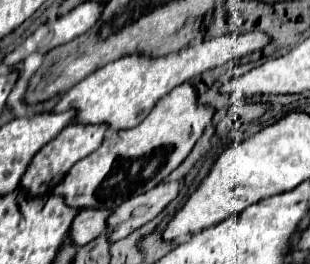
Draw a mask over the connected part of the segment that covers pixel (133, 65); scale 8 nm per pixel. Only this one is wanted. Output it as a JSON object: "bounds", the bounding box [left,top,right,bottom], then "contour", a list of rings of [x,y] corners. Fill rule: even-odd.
{"bounds":[64,30,272,130],"contour":[[[258,30],[242,32],[242,34],[228,32],[224,36],[192,44],[192,46],[182,48],[180,52],[168,54],[168,56],[150,58],[146,54],[132,54],[132,56],[120,58],[120,60],[110,62],[104,68],[92,72],[82,82],[72,86],[64,96],[76,96],[72,106],[78,110],[78,116],[74,122],[86,122],[86,124],[106,122],[112,130],[132,128],[138,122],[142,122],[142,118],[146,118],[146,114],[150,114],[154,104],[160,98],[164,98],[166,94],[170,94],[172,88],[200,76],[202,72],[206,72],[210,68],[222,66],[224,62],[228,62],[232,58],[248,56],[254,50],[260,50],[270,42],[272,42],[270,34],[258,32]]]}

